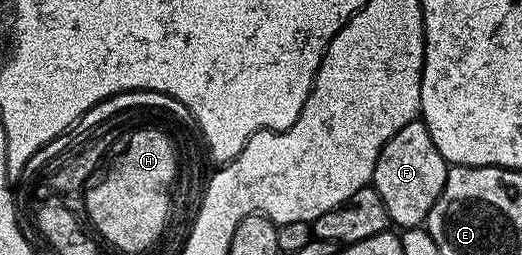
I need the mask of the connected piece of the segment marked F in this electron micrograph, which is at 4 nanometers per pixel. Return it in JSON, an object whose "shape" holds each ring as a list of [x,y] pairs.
{"shape":[[[420,120],[404,124],[404,128],[400,128],[400,132],[396,132],[396,136],[392,136],[392,140],[384,144],[376,160],[372,185],[376,192],[380,192],[380,200],[384,200],[384,208],[388,210],[388,216],[395,227],[398,225],[398,228],[418,228],[425,223],[432,204],[436,204],[444,188],[447,169],[448,164],[444,156],[440,156],[436,144],[432,144],[432,136],[428,128]]]}

